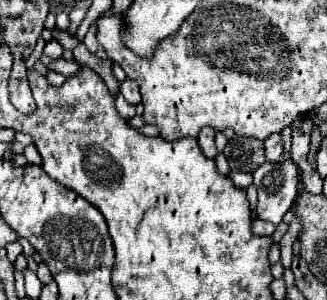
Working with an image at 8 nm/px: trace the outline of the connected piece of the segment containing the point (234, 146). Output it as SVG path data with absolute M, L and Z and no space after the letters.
M235 135L223 149L223 155L229 161L229 167L235 171L255 171L259 165L265 163L263 155L263 141L253 137Z

